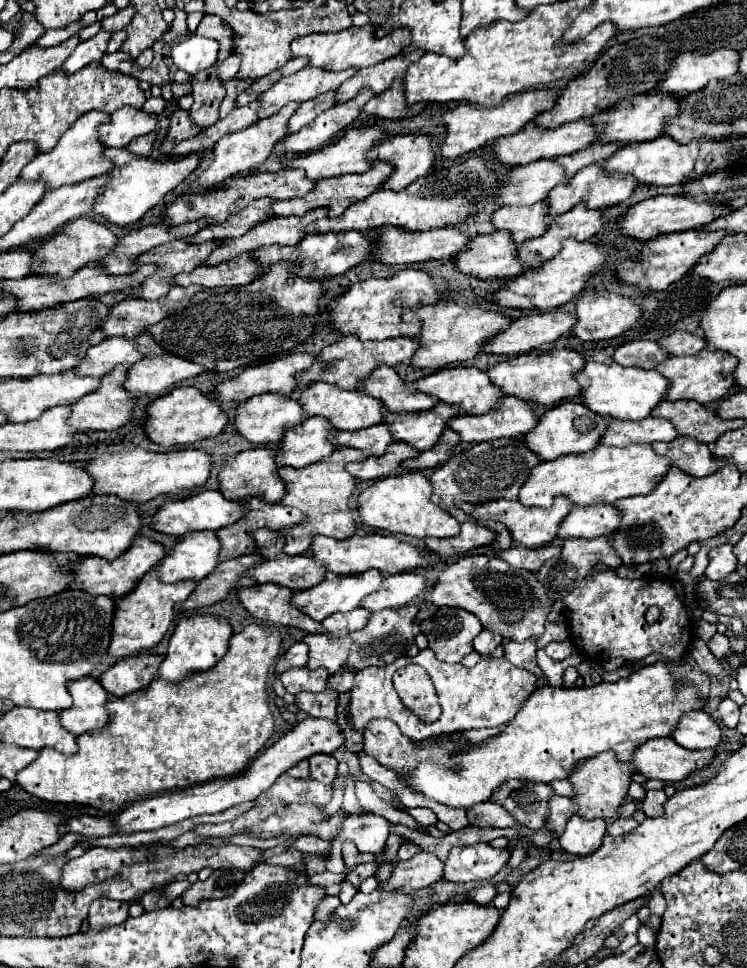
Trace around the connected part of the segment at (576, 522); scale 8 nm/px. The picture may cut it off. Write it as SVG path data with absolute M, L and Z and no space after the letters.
M613 504L595 506L573 506L559 528L561 540L567 538L597 538L609 536L617 530L621 522L621 512Z

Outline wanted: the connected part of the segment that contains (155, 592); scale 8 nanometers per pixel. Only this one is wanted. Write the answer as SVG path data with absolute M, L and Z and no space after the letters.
M151 570L143 576L143 580L131 590L131 594L123 598L115 598L115 620L111 622L111 646L107 648L107 654L113 658L125 658L135 656L139 652L145 652L159 644L159 640L169 630L169 624L175 616L175 604L185 602L187 596L193 592L195 582L183 580L177 584L165 584L157 578L157 572Z

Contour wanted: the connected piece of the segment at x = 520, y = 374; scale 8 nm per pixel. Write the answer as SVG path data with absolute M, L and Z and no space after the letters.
M551 350L551 352L527 352L509 360L503 360L495 364L493 368L487 370L489 378L493 380L495 386L501 388L505 396L517 396L519 400L543 404L543 406L553 406L559 404L565 398L577 396L579 384L573 380L573 374L585 366L585 360L577 352L567 352L567 350Z

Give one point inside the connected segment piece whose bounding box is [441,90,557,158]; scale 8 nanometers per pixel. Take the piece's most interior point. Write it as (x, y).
(469, 127)

